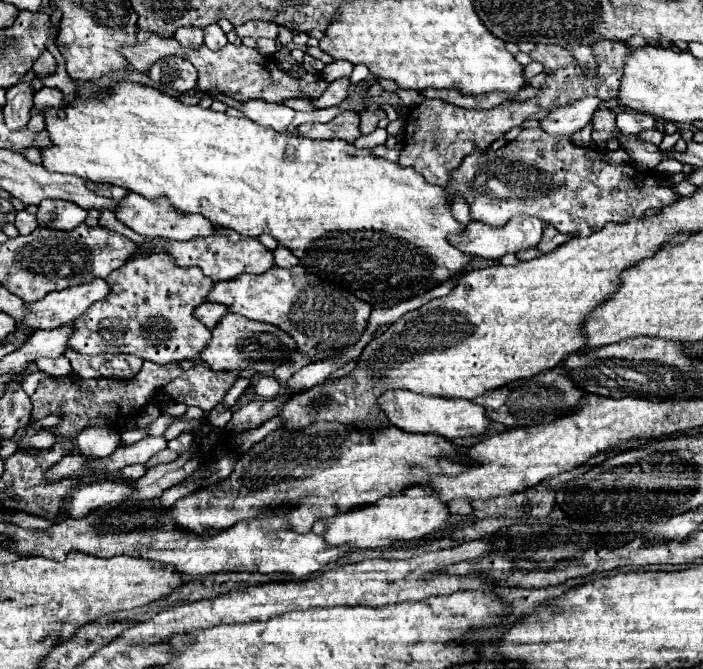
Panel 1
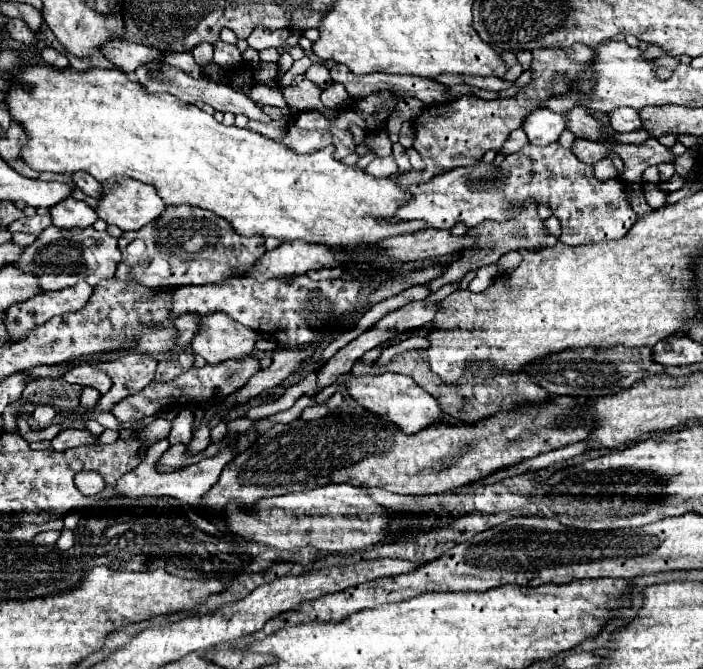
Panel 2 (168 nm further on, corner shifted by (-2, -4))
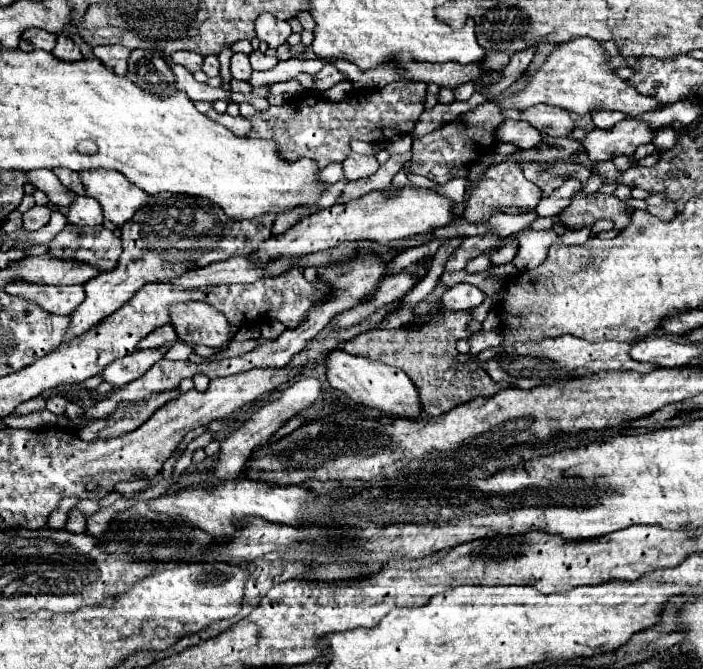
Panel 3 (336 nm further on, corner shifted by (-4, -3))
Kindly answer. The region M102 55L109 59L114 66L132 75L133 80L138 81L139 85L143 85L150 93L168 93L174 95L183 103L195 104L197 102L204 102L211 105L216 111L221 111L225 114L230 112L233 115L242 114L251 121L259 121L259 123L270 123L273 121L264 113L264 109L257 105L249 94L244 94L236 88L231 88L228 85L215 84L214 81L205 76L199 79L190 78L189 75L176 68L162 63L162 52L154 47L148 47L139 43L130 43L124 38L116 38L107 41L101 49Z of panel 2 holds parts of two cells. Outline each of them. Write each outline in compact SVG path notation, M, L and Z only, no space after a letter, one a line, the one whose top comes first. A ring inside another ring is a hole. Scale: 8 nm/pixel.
M116 38L107 41L101 49L102 55L109 59L114 66L132 75L138 67L163 58L162 52L154 47L148 47L139 43L130 43L124 38Z
M156 60L138 67L132 74L133 80L138 81L139 85L143 85L150 93L168 93L174 95L177 99L183 103L195 104L197 102L204 102L211 105L216 111L221 111L225 114L230 112L233 115L242 114L251 121L259 121L259 123L270 123L273 121L264 113L264 109L257 105L253 98L249 94L244 94L238 91L236 88L231 88L228 85L215 84L214 81L205 76L199 79L190 78L189 75L178 70L176 68L170 68L170 66L162 63L162 60Z

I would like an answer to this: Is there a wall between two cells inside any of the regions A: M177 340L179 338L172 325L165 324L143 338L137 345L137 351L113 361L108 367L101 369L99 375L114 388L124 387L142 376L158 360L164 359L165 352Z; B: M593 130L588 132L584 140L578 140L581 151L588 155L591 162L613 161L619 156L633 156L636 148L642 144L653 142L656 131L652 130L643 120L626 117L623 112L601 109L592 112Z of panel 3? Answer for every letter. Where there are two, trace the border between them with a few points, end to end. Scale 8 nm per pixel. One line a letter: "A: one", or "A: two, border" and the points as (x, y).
A: two, border (169, 346), (160, 345), (137, 350)
B: two, border (627, 118), (606, 129), (594, 127)

